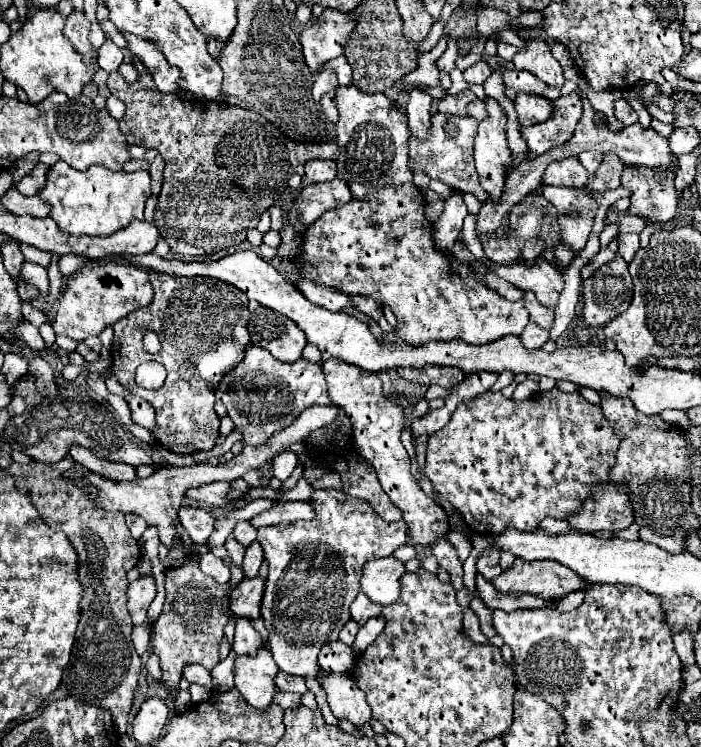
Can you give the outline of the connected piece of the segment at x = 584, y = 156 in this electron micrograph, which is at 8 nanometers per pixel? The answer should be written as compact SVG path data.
M581 152L577 158L579 158L581 164L587 168L589 176L593 176L593 174L599 170L601 162L603 162L603 154L597 154L597 152Z

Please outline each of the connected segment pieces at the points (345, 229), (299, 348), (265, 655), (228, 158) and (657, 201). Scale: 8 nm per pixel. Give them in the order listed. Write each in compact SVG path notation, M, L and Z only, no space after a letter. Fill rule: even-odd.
M403 184L395 188L387 186L369 194L365 200L353 198L351 202L339 208L327 210L301 236L299 254L293 258L283 258L279 266L281 274L289 278L305 276L315 284L335 288L339 292L371 296L373 300L391 308L393 314L397 316L395 334L409 346L421 346L427 342L449 342L449 340L463 340L469 344L489 344L507 334L519 336L529 322L529 314L521 300L509 302L497 292L485 288L481 282L477 282L471 265L459 262L452 255L441 254L435 248L431 236L431 224L425 218L425 198L415 184Z
M257 308L249 320L251 342L269 350L277 360L293 362L301 358L307 344L305 334L293 324L293 320L273 312L271 308Z
M261 646L257 656L237 656L235 660L235 688L243 694L243 698L259 710L271 706L273 696L277 694L275 676L279 668L271 656L271 652Z
M131 56L131 62L139 72L139 80L129 84L119 76L119 72L111 72L107 88L127 108L123 120L119 122L125 140L129 144L155 148L165 160L163 188L155 210L155 224L161 238L167 240L171 254L195 258L241 244L247 240L247 230L257 226L261 212L265 212L277 200L285 198L289 192L287 180L293 174L303 174L307 160L335 158L339 155L339 146L333 142L299 142L281 136L281 130L275 124L269 124L269 120L253 110L243 110L231 104L213 104L211 100L185 100L173 94L163 94L153 84L149 68L145 68L137 56Z
M627 166L621 176L621 184L631 190L631 214L649 216L655 222L667 222L677 212L677 190L673 186L673 168L637 168Z

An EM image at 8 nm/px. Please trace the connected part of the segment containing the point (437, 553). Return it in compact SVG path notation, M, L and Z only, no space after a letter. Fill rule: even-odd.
M439 538L433 544L431 552L437 558L439 566L445 568L451 574L451 584L455 586L455 590L459 590L463 586L463 568L461 568L461 562L457 560L457 552L449 544L449 540L447 538Z

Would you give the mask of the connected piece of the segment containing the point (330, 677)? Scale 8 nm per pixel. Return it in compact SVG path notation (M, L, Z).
M325 672L319 682L325 688L329 706L339 720L349 720L357 728L371 722L373 710L369 708L363 690L359 690L359 686L349 674Z

